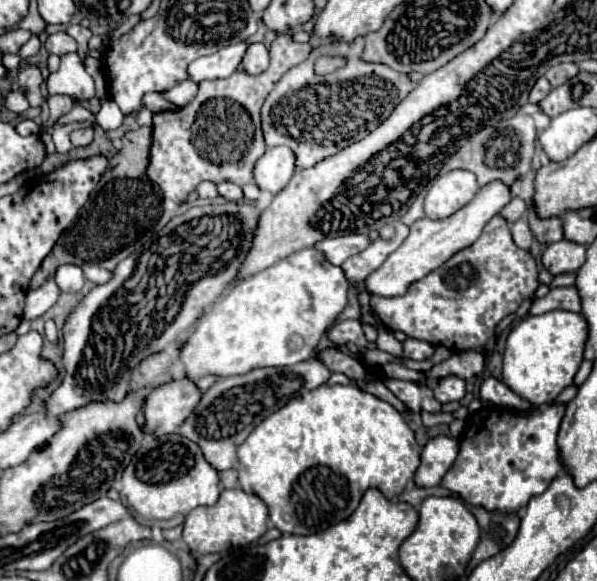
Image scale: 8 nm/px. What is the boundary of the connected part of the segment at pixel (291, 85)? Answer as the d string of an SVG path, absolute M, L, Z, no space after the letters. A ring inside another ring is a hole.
M357 37L355 41L349 41L349 43L347 41L329 41L325 45L315 47L303 63L299 63L297 67L293 67L291 71L287 71L283 75L283 79L275 85L275 89L269 93L269 97L265 99L265 103L261 107L261 129L263 129L267 147L285 145L295 153L295 157L297 157L295 165L299 169L313 167L315 163L339 153L341 149L353 145L359 139L367 137L373 129L377 129L393 113L393 109L415 89L415 83L409 79L409 75L393 71L387 65L361 61L359 55L363 53L363 45L365 45L363 37ZM321 55L345 55L347 65L331 75L319 77L319 75L315 75L313 65Z

